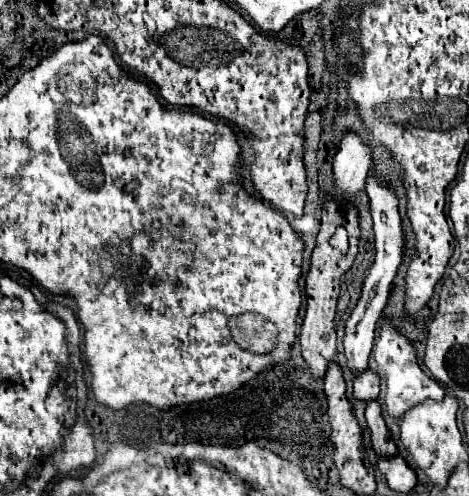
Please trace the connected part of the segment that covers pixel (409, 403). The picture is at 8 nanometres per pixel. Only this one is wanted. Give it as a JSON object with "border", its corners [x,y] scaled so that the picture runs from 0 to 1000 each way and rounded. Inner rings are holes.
{"border":[[[829,641],[817,645],[812,653],[812,669],[808,669],[808,685],[795,702],[800,710],[800,730],[804,738],[821,750],[825,758],[825,831],[846,847],[855,851],[855,839],[864,827],[881,823],[885,815],[910,806],[910,802],[923,802],[923,806],[940,806],[949,798],[949,786],[940,782],[940,774],[923,762],[915,762],[889,734],[889,710],[885,702],[876,698],[876,690],[834,653]]]}

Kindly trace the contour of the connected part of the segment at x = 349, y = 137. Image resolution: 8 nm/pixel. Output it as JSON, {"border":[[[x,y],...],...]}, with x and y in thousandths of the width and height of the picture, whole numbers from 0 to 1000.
{"border":[[[740,266],[727,282],[727,298],[714,310],[710,347],[714,367],[736,387],[765,387],[778,379],[778,359],[791,339],[795,298],[783,294],[757,266]]]}

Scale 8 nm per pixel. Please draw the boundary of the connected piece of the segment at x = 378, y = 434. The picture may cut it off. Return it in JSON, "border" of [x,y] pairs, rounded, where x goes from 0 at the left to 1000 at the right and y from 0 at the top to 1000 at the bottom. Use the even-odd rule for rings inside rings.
{"border":[[[791,806],[783,815],[778,843],[783,843],[783,855],[791,863],[791,895],[795,895],[795,907],[808,919],[846,919],[846,911],[851,911],[846,907],[846,895],[829,879],[829,863],[825,863],[825,855],[817,847],[812,815],[804,806]]]}

